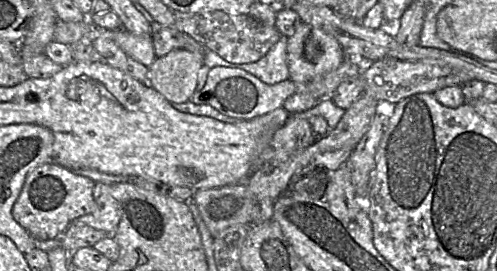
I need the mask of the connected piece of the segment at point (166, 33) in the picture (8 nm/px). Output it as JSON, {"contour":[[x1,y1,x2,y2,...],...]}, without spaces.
{"contour":[[153,20,150,25,151,37,157,58,167,55,172,50,184,49,204,56,206,49,188,34,176,27,165,27]]}

